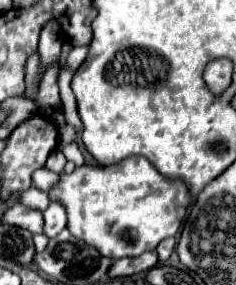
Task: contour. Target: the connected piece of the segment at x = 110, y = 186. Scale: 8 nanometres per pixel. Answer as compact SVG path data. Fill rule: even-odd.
M131 156L115 166L81 166L71 174L61 174L61 180L53 192L51 200L61 200L69 212L67 228L73 236L93 244L103 256L119 260L123 256L141 256L147 250L155 250L157 244L169 236L175 236L185 222L187 208L193 204L193 196L187 184L181 184L179 178L167 178L145 156Z

